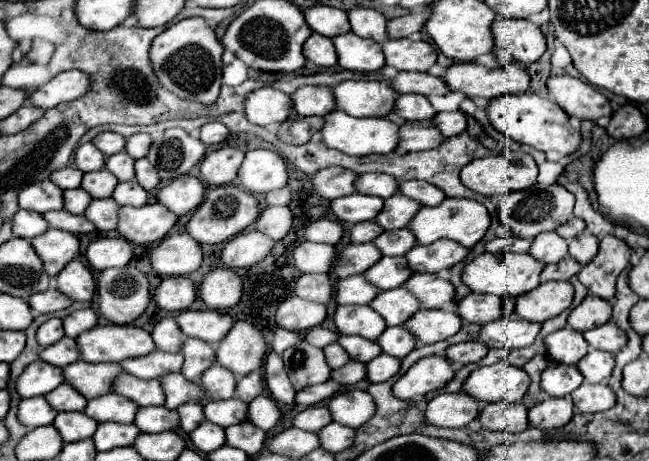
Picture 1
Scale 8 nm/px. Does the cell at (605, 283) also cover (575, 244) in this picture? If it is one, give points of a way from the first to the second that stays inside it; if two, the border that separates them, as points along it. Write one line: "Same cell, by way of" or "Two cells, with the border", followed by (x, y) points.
Two cells, with the border (584, 266), (587, 265), (590, 261), (592, 261), (592, 259), (596, 257), (596, 255), (598, 254), (601, 238)

